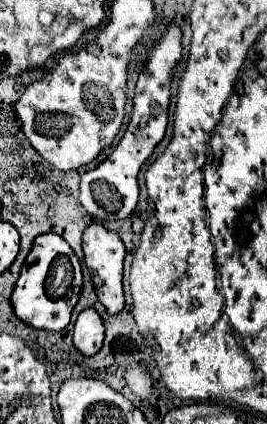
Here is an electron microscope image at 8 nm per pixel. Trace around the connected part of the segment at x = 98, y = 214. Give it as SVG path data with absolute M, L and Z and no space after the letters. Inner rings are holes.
M169 26L167 34L153 48L149 62L139 74L135 100L133 100L135 104L133 118L127 126L127 132L123 134L117 148L111 152L107 160L103 160L97 168L87 170L81 176L79 202L95 220L105 220L105 222L123 220L135 210L137 200L139 200L137 174L143 162L153 154L155 146L165 136L167 116L169 116L169 98L171 98L171 76L173 76L173 68L179 62L181 62L181 30L177 26Z

